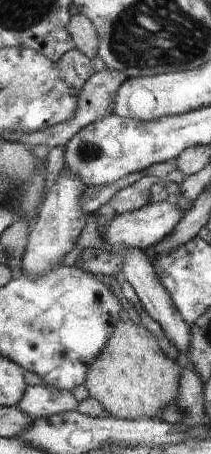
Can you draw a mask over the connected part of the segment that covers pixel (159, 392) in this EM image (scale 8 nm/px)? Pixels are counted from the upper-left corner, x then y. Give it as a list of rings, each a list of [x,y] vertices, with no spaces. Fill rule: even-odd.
[[[117,321],[108,345],[89,367],[83,385],[91,398],[97,399],[113,417],[139,419],[141,415],[153,418],[180,395],[181,367],[161,351],[160,342],[141,323]]]

